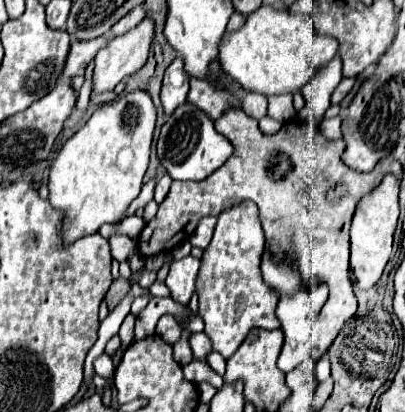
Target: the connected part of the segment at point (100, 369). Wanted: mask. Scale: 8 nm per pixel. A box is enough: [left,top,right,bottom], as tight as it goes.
[95,353,115,377]

